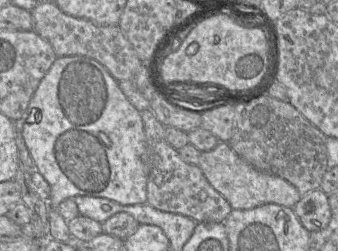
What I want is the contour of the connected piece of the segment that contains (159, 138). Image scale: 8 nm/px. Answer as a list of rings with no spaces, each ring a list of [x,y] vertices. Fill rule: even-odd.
[[[144,110],[141,113],[144,132],[146,137],[147,152],[147,203],[156,209],[182,214],[198,222],[220,223],[231,212],[232,207],[228,201],[208,182],[198,165],[186,163],[179,155],[178,150],[173,148],[166,139],[165,126],[159,122],[154,113]]]

